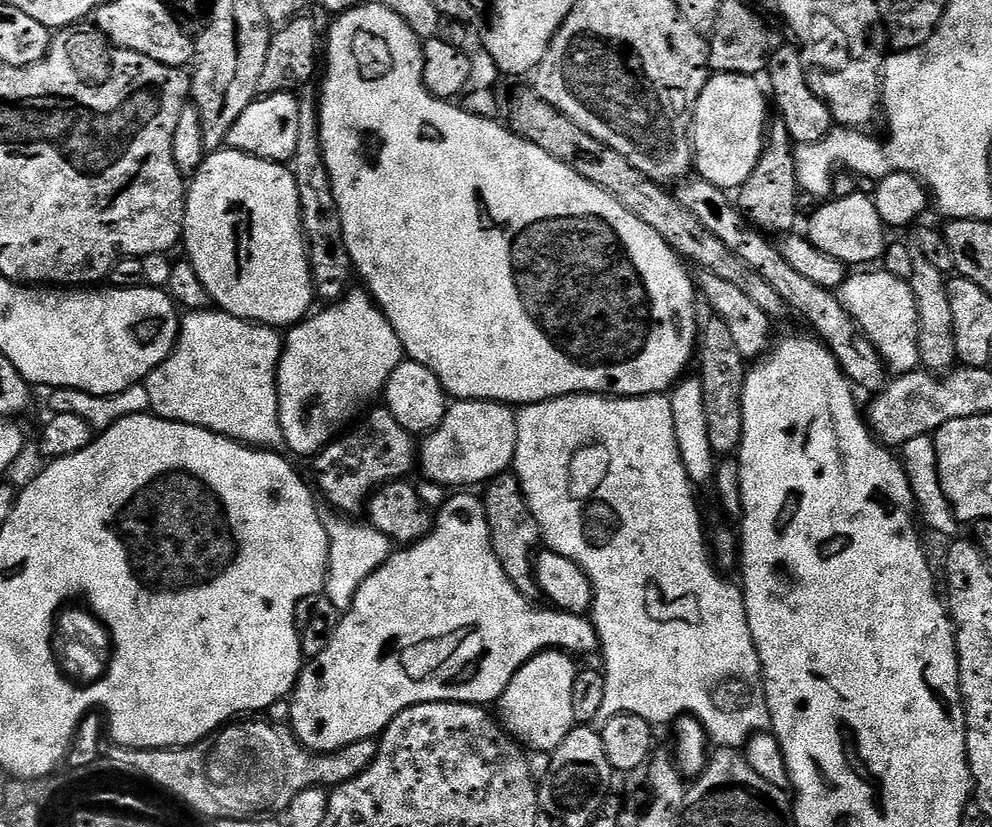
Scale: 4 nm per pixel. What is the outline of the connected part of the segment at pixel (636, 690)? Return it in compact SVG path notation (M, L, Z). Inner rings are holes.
M560 396L557 400L523 405L516 412L516 425L518 442L514 474L520 479L526 502L540 527L543 543L559 556L570 558L570 562L577 564L592 579L594 591L590 619L596 625L599 651L604 651L602 671L606 678L606 702L603 715L610 717L618 714L638 714L638 718L646 718L646 722L653 726L668 723L671 725L682 716L692 716L704 728L709 741L716 748L740 750L750 737L757 736L759 732L769 731L764 703L764 671L760 665L758 650L754 646L754 638L750 634L744 593L737 585L735 588L730 581L719 576L721 573L714 567L709 549L708 552L704 549L700 508L696 505L695 494L692 493L694 485L689 480L686 466L682 466L682 458L678 454L678 442L674 438L674 414L670 411L668 396Z

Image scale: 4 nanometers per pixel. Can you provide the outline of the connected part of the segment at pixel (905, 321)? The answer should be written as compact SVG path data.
M860 270L849 275L838 289L838 295L846 314L859 326L865 338L876 349L876 355L884 361L887 371L903 374L917 371L920 364L918 350L918 306L912 288L906 280L894 278L886 271Z

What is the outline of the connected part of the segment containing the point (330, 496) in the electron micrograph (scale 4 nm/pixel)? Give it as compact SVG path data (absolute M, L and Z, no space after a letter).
M387 406L379 407L373 407L367 413L368 420L361 419L355 427L337 436L314 457L317 484L315 487L318 492L320 487L319 495L322 500L324 495L325 502L332 507L329 509L337 513L363 513L376 489L389 480L411 477L412 468L414 472L417 467L418 444L417 441L412 441L415 440L413 433L406 431L400 425L398 418L394 418L394 414Z

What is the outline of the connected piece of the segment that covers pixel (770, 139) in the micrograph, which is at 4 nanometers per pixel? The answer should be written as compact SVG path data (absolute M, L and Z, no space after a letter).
M773 119L766 128L764 149L758 158L758 166L754 166L754 174L746 178L746 182L734 196L735 203L744 213L753 228L772 238L780 238L791 233L799 214L802 193L796 177L796 153L790 138L790 130L786 130L786 122Z

